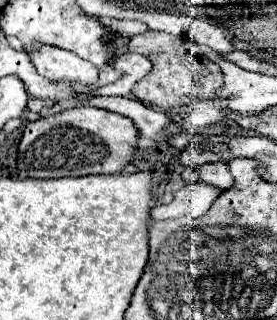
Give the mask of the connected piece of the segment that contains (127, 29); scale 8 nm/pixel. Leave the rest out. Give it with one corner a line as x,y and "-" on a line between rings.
98,17
98,21
102,25
106,25
112,33
124,35
124,37
134,37
138,33
148,31
148,25
144,25
140,21
126,21
126,19
112,19
112,17

